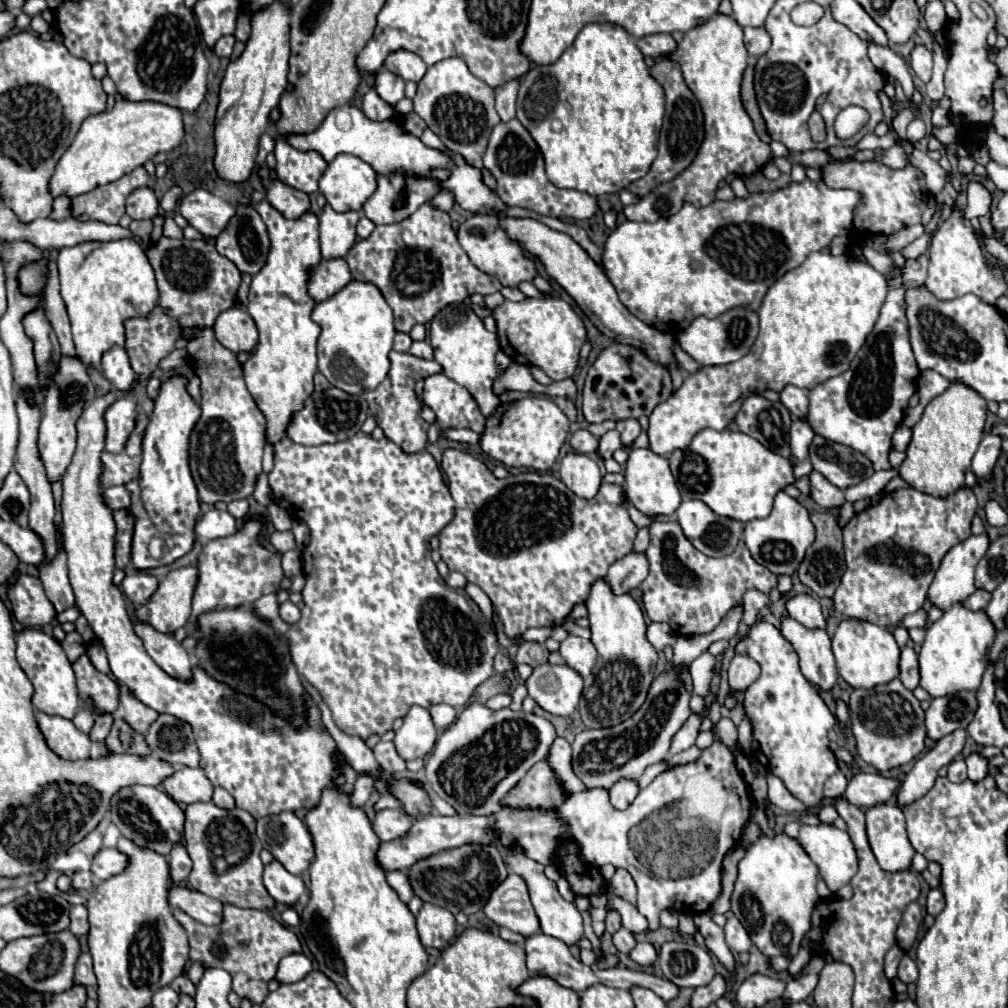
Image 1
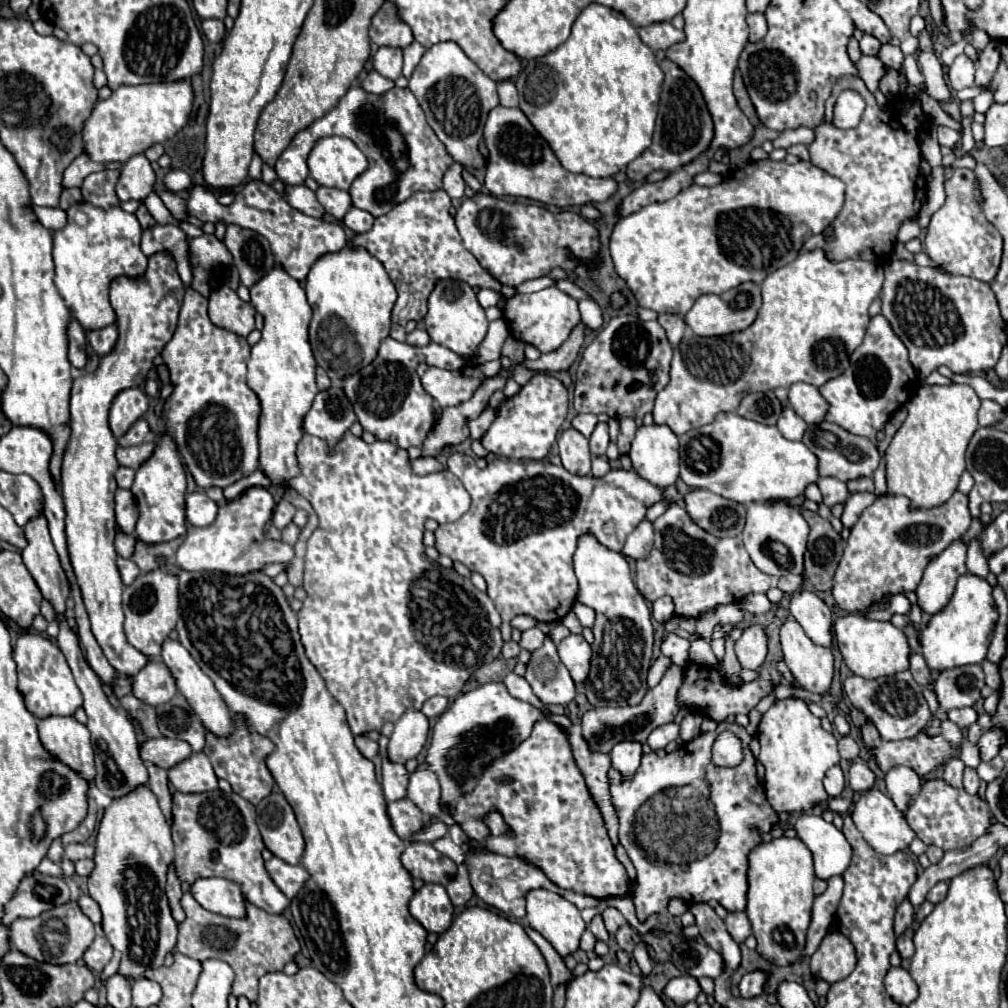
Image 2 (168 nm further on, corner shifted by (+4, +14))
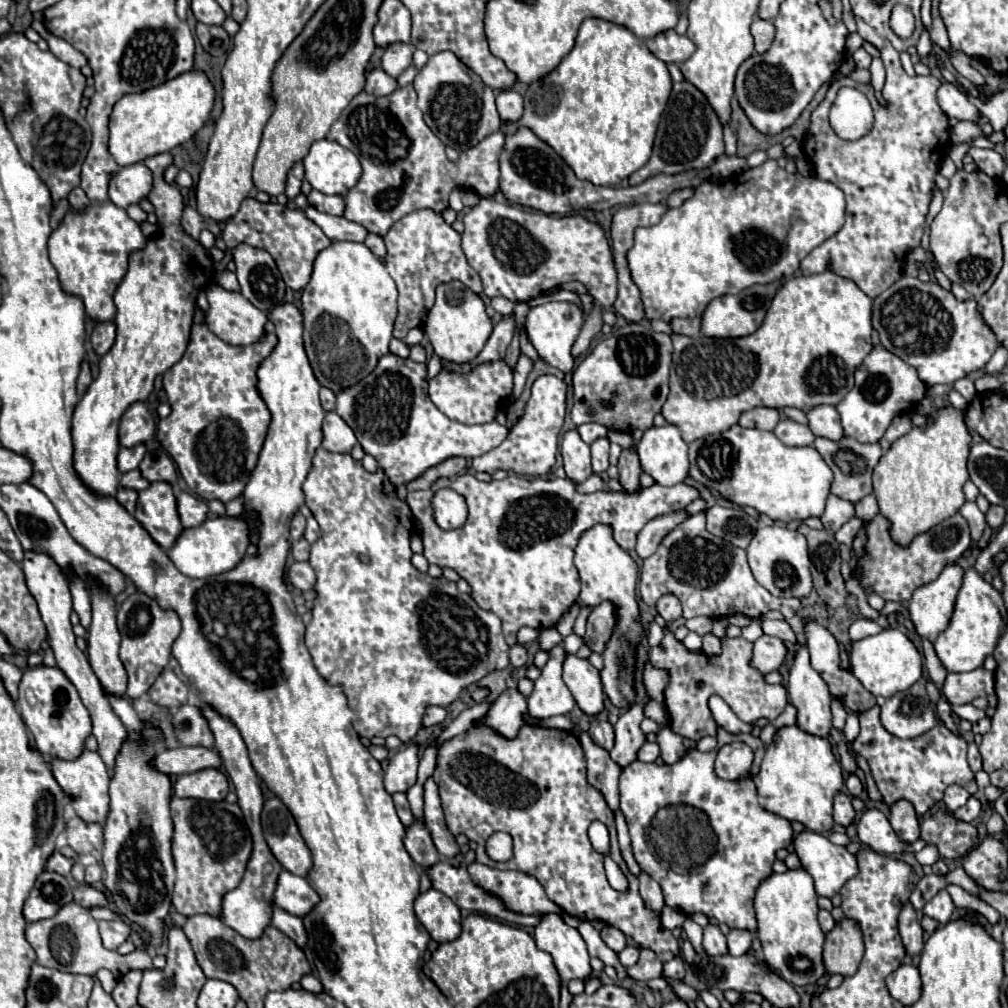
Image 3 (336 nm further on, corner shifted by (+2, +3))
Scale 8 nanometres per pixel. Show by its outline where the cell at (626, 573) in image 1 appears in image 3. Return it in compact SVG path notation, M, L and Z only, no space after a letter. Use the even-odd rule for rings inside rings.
M680 509L680 511L672 511L672 513L666 513L666 515L660 515L660 517L654 517L652 521L646 523L646 527L638 533L638 543L636 543L636 551L642 559L650 557L660 541L676 527L680 525L682 521L686 521L690 515L686 513L686 509Z

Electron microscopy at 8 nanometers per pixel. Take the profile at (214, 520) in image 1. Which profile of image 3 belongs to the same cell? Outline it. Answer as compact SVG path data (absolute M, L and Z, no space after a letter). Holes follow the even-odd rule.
M190 493L176 495L176 503L178 503L180 521L182 521L184 527L200 525L208 515L208 505L202 499L198 499L198 497L190 495Z

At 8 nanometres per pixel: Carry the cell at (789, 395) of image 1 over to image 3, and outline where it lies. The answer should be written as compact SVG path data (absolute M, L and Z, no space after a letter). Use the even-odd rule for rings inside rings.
M820 405L808 411L810 429L816 437L824 437L830 441L840 441L844 437L844 429L840 423L840 415L832 405Z

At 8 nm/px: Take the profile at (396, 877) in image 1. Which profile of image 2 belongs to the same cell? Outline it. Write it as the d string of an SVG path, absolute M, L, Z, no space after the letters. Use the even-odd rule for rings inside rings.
M408 844L400 860L412 878L422 878L424 882L438 882L446 886L446 874L456 874L456 864L440 854L432 844Z

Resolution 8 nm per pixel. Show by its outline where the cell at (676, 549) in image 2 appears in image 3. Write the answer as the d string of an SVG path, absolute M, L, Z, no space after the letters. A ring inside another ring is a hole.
M704 511L692 515L688 521L672 529L672 533L662 539L658 551L644 559L640 575L642 601L646 605L656 605L656 601L666 593L672 593L682 601L684 619L692 619L698 615L716 619L736 613L754 619L762 617L772 609L780 611L786 619L790 619L800 609L800 599L774 597L762 585L758 585L748 567L746 551L708 533Z

